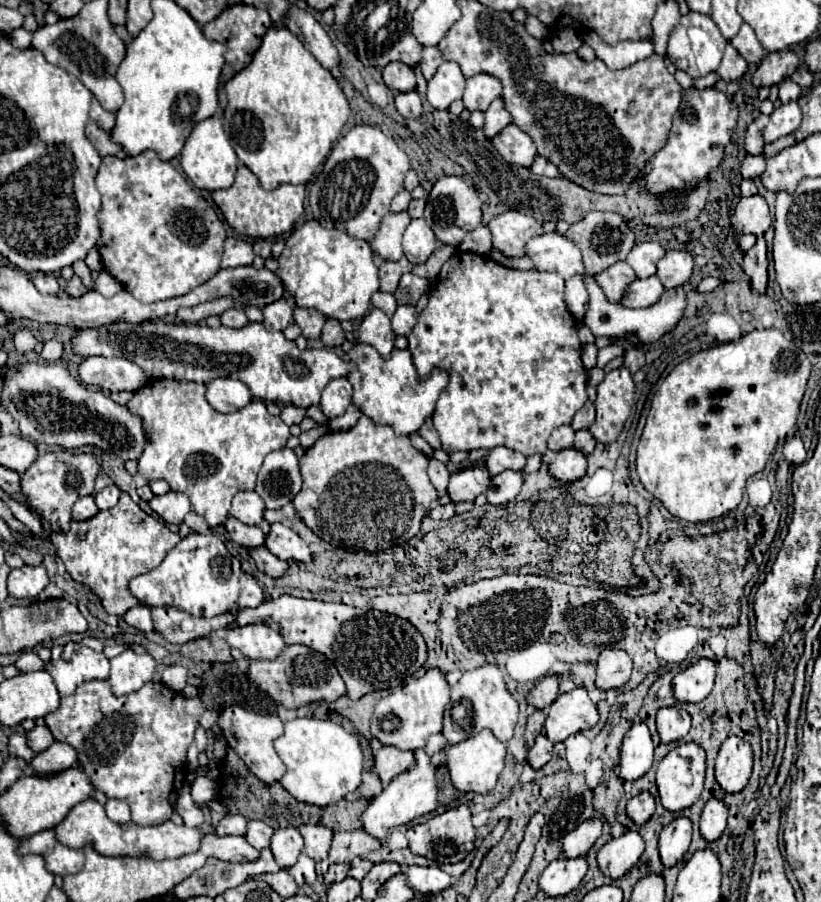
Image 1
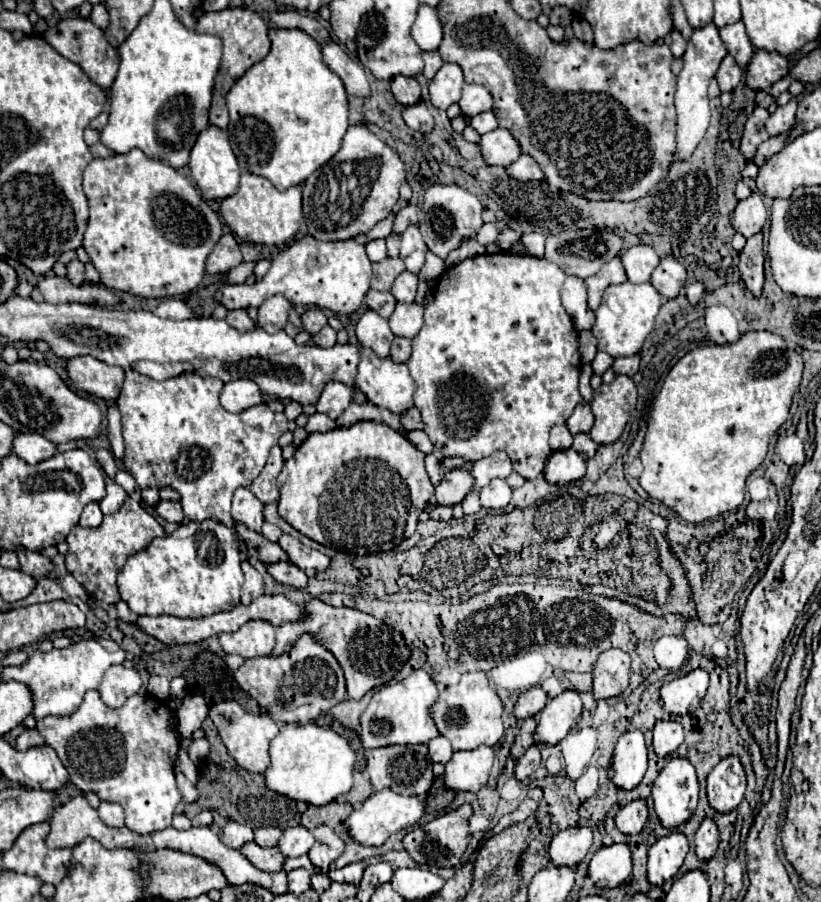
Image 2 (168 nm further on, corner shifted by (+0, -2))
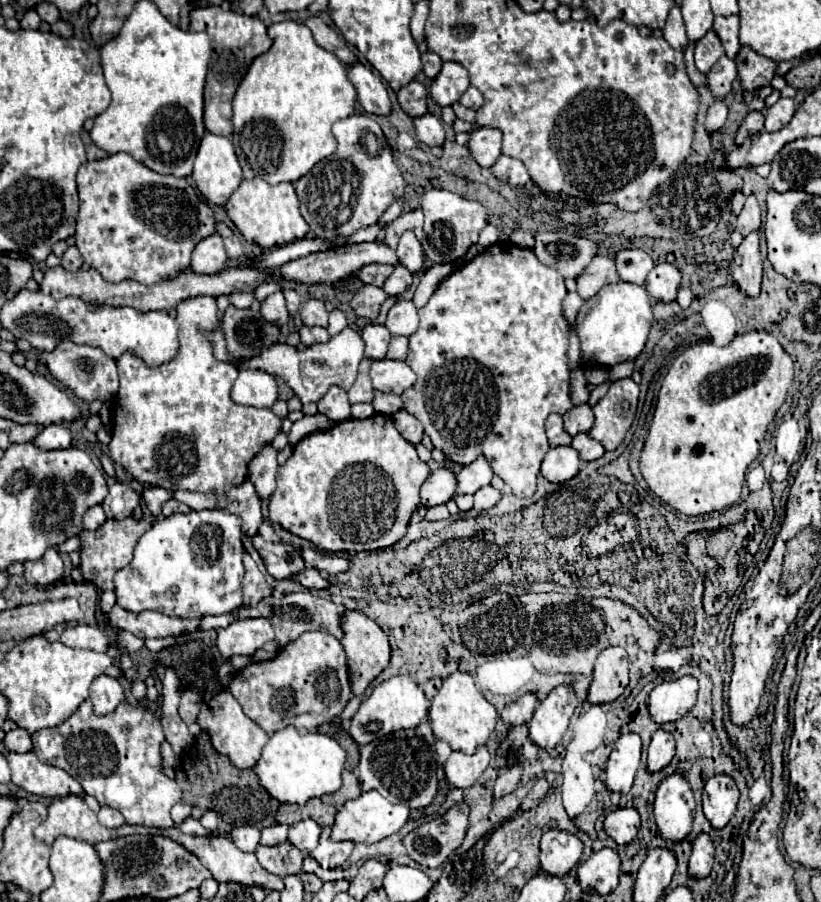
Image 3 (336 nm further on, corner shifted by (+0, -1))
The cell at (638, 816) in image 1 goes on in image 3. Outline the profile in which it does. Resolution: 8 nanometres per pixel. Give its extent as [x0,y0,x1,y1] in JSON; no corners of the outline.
[604,807,640,845]

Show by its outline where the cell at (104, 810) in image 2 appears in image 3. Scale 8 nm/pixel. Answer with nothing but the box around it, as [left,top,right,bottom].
[98,807,124,829]

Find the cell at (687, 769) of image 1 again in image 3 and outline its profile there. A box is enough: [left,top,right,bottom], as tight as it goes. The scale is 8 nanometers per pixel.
[654,773,694,841]

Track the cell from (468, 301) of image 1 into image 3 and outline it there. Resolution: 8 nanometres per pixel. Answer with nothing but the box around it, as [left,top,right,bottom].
[402,241,574,497]

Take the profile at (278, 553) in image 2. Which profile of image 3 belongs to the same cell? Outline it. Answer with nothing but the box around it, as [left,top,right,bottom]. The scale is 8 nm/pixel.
[252,535,304,579]

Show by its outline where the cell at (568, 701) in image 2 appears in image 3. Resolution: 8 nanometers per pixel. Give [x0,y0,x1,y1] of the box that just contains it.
[528,685,576,749]

